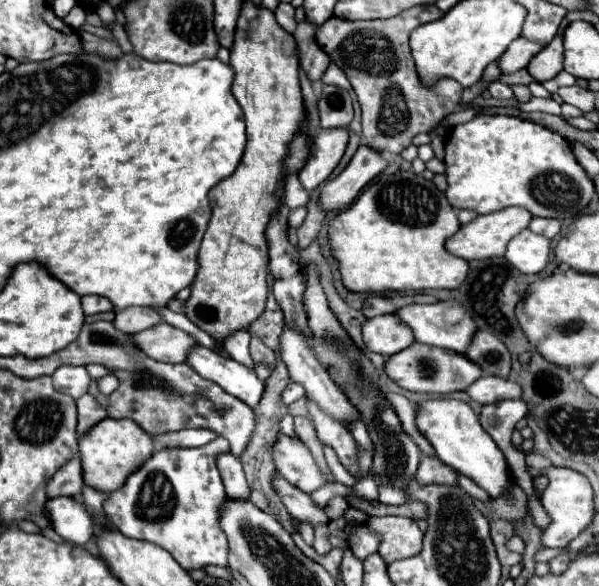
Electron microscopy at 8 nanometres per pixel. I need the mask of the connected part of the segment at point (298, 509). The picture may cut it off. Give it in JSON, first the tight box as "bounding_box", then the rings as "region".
{"bounding_box":[271,475,329,525],"region":[[[279,475],[271,477],[271,485],[277,493],[277,497],[281,499],[281,503],[285,505],[285,509],[299,521],[309,521],[313,525],[317,523],[329,523],[325,511],[321,507],[317,507],[311,497],[303,491],[299,491],[297,487],[285,483],[285,479],[281,479]]]}

